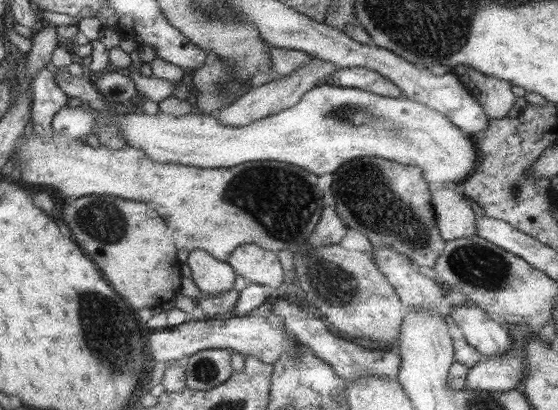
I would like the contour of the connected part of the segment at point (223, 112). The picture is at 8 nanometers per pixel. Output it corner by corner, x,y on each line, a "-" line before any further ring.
309,56
308,63
294,69
287,76
270,80
265,84
256,87
250,87
242,96
234,100
228,107
222,108
216,112
215,118
224,125
229,126
245,126
254,120
280,113
286,109
290,109
293,105
299,103
303,97
303,93
308,92
316,86
316,81
327,79
330,75
334,75
338,69
328,61
322,61
322,58

